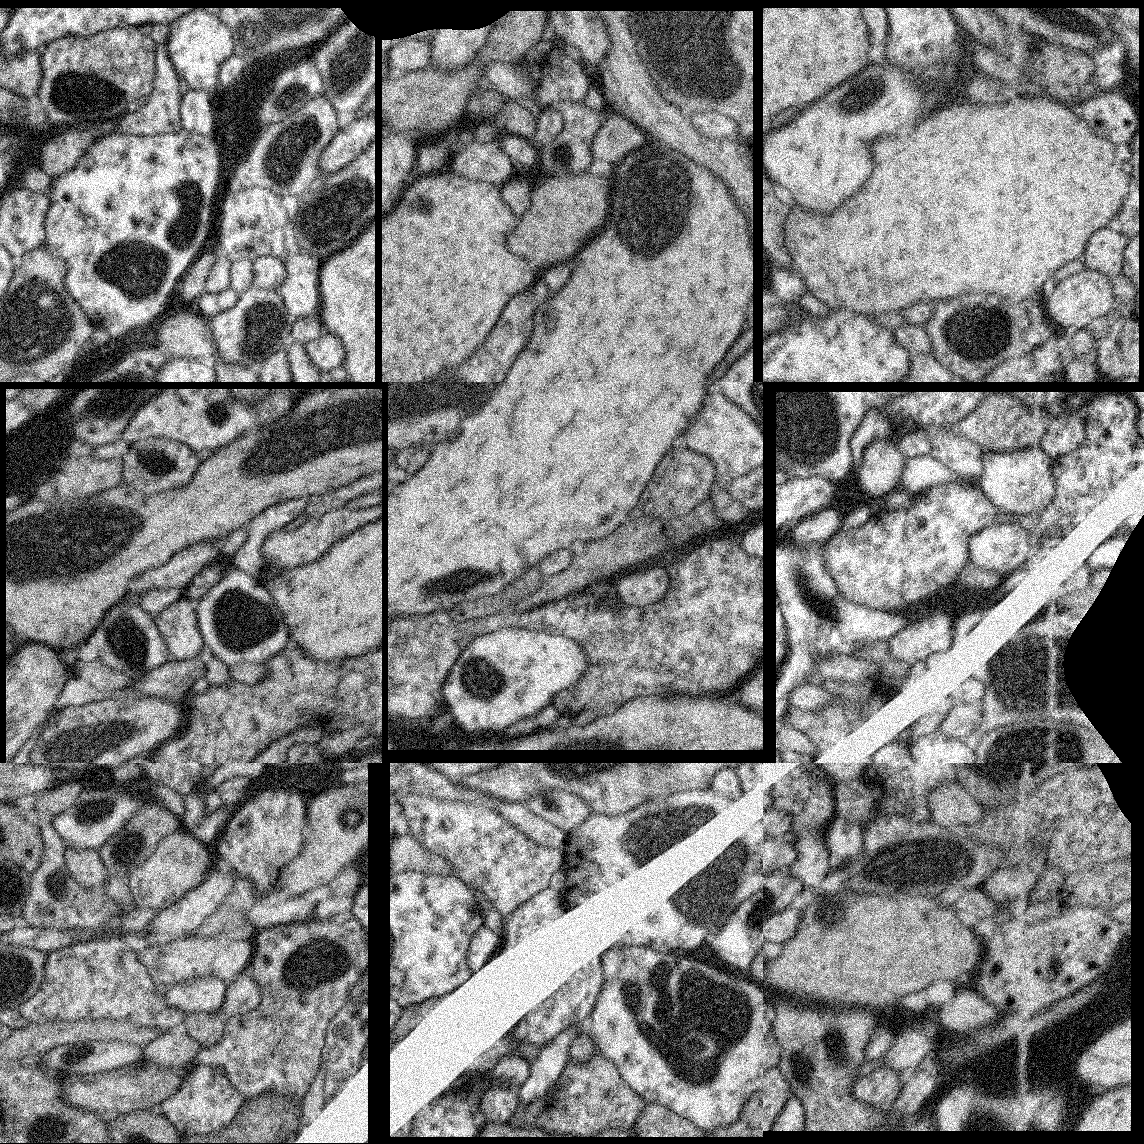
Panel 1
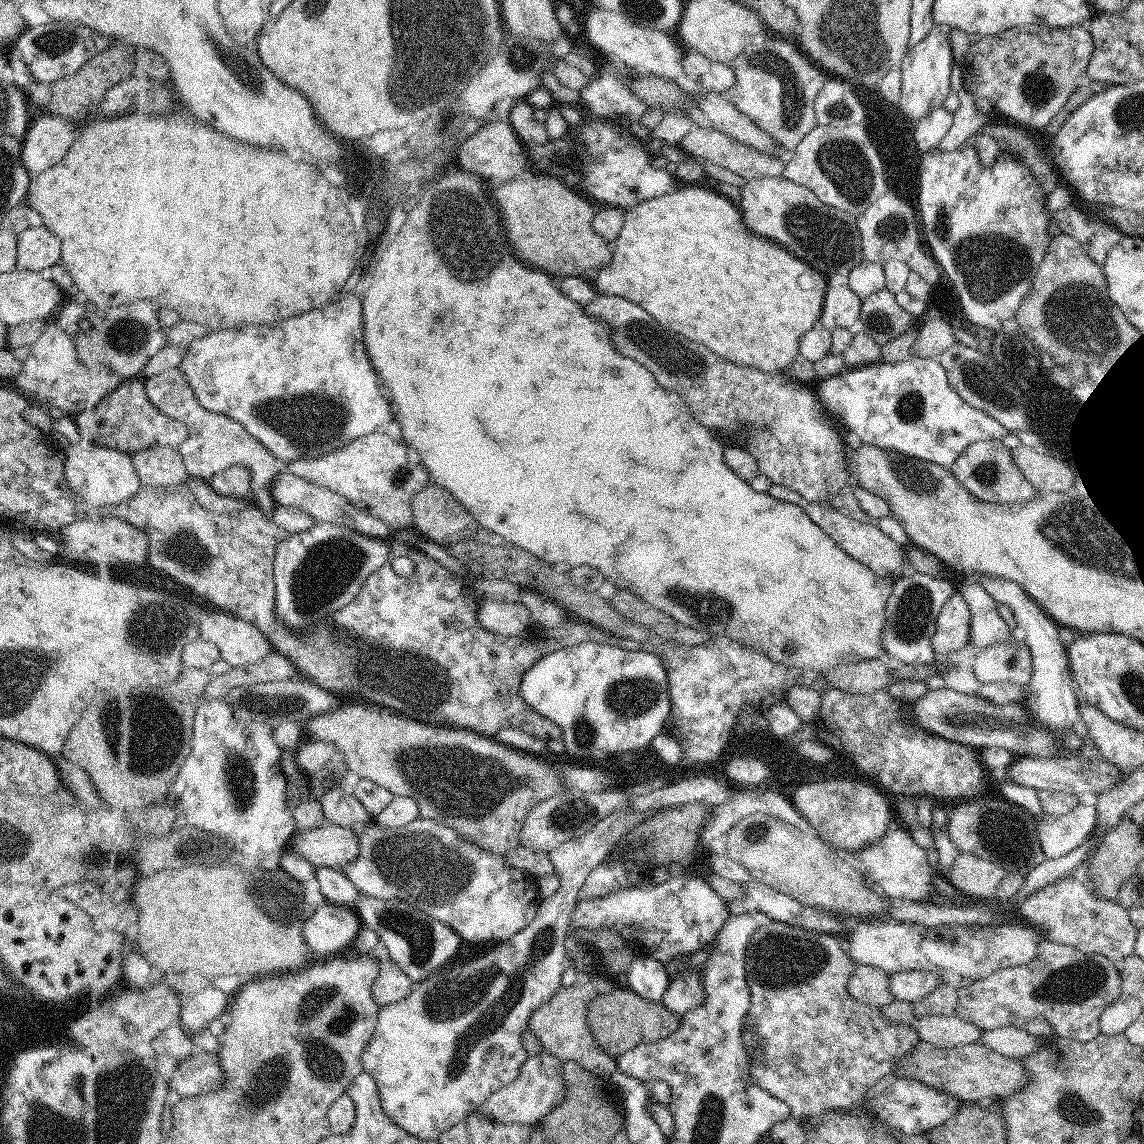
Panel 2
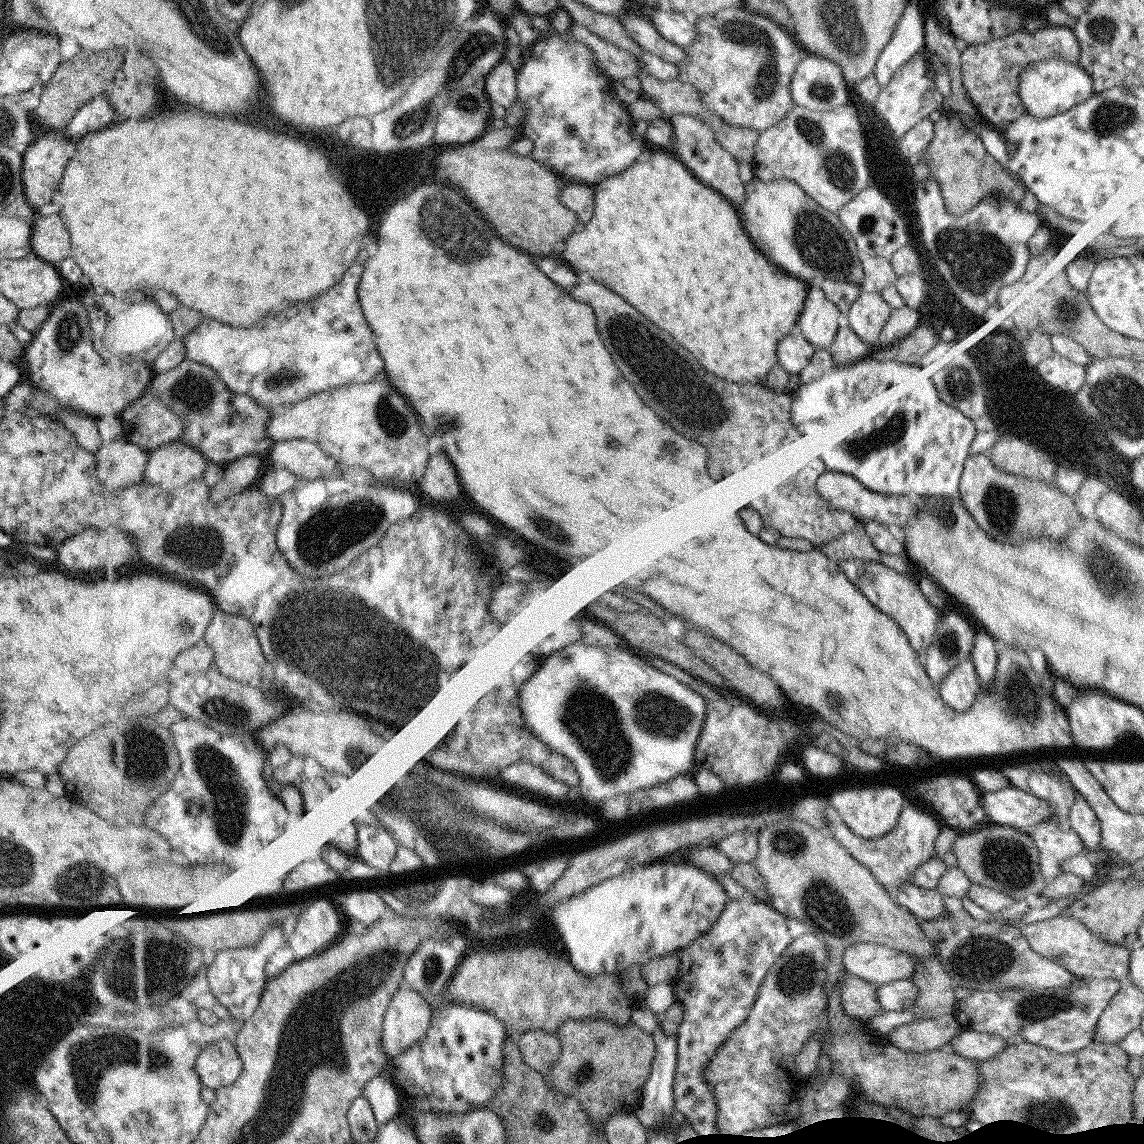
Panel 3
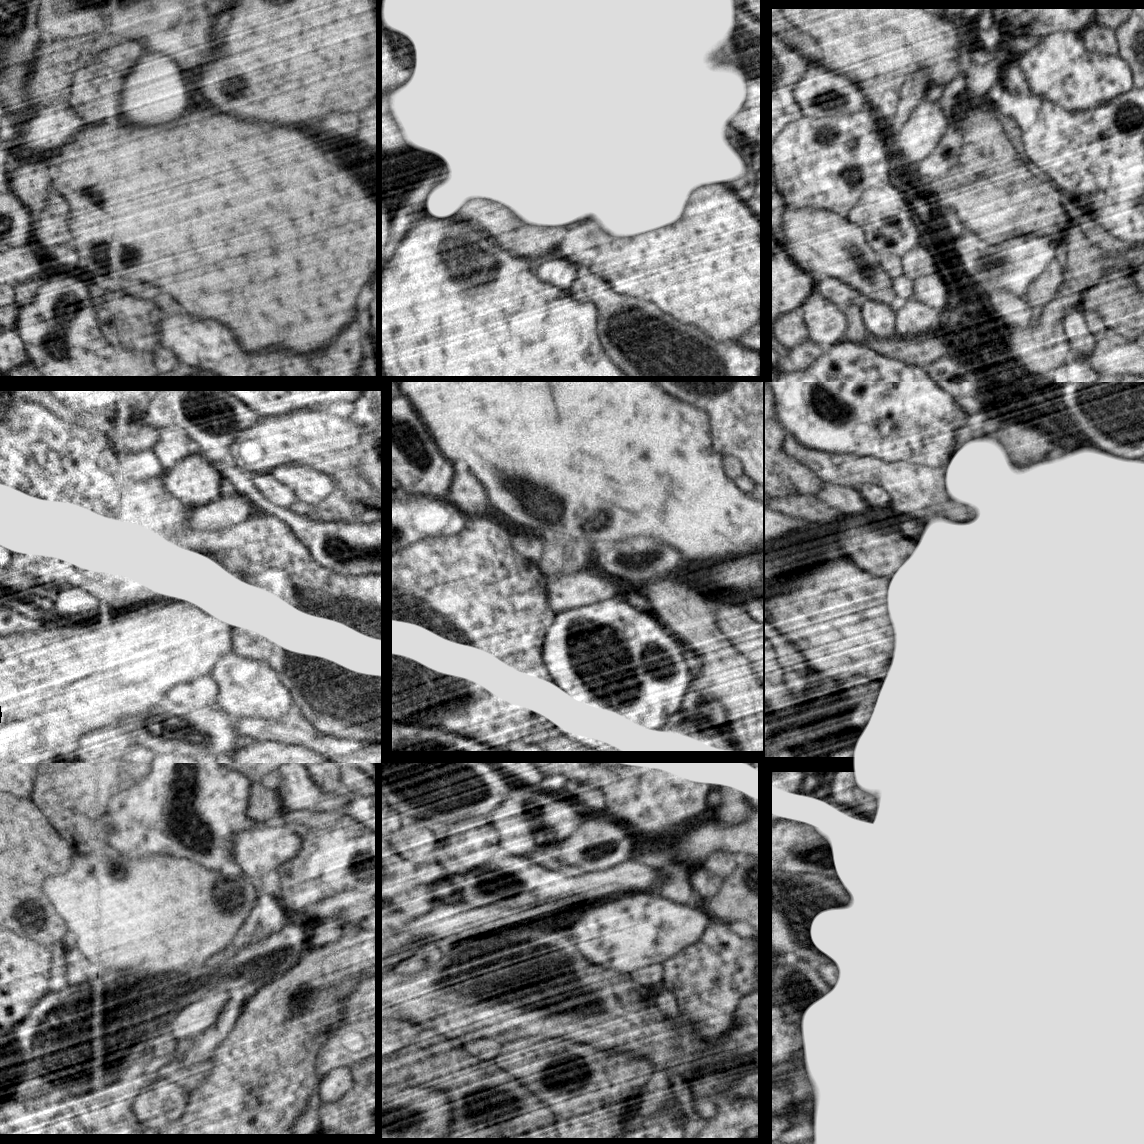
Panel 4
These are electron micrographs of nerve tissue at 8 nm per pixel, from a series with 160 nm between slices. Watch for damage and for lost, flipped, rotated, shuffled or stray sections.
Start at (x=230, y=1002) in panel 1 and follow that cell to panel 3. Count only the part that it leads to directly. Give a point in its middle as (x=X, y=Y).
(x=858, y=996)

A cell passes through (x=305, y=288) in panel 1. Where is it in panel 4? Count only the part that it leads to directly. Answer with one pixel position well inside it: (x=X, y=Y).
(x=825, y=322)

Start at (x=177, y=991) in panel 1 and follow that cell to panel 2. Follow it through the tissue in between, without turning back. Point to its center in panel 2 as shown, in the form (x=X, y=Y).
(x=906, y=986)

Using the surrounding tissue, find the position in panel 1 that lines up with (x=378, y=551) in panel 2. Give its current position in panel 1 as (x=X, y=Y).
(x=745, y=524)

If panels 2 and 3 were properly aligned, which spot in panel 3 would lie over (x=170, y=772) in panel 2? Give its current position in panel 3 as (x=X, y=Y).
(x=167, y=787)

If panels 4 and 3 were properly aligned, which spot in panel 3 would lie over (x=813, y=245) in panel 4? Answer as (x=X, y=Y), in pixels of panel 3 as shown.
(x=801, y=247)

